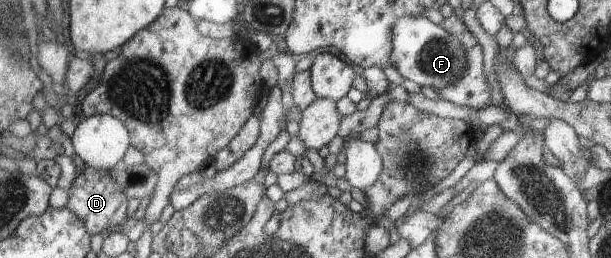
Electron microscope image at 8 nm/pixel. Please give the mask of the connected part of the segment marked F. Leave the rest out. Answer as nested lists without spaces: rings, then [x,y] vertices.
[[[408,16],[395,25],[392,53],[392,65],[409,81],[422,87],[441,90],[462,77],[468,69],[463,45],[440,24],[435,25],[425,16]]]

